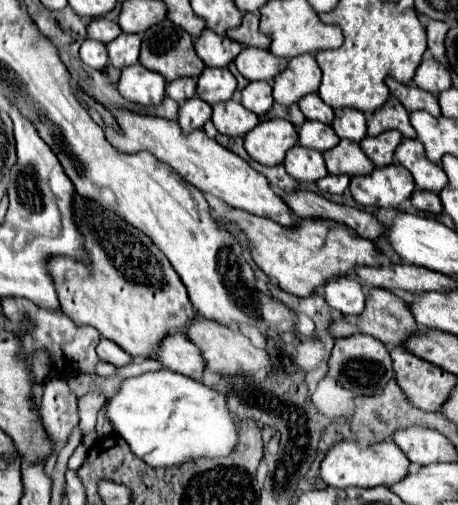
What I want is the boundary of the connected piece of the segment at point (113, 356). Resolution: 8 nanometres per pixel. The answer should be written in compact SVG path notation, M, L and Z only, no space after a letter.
M101 338L99 346L97 346L97 354L103 362L111 362L115 366L127 366L131 364L135 358L131 354L127 354L121 346L117 346L115 342L107 340L107 338Z

